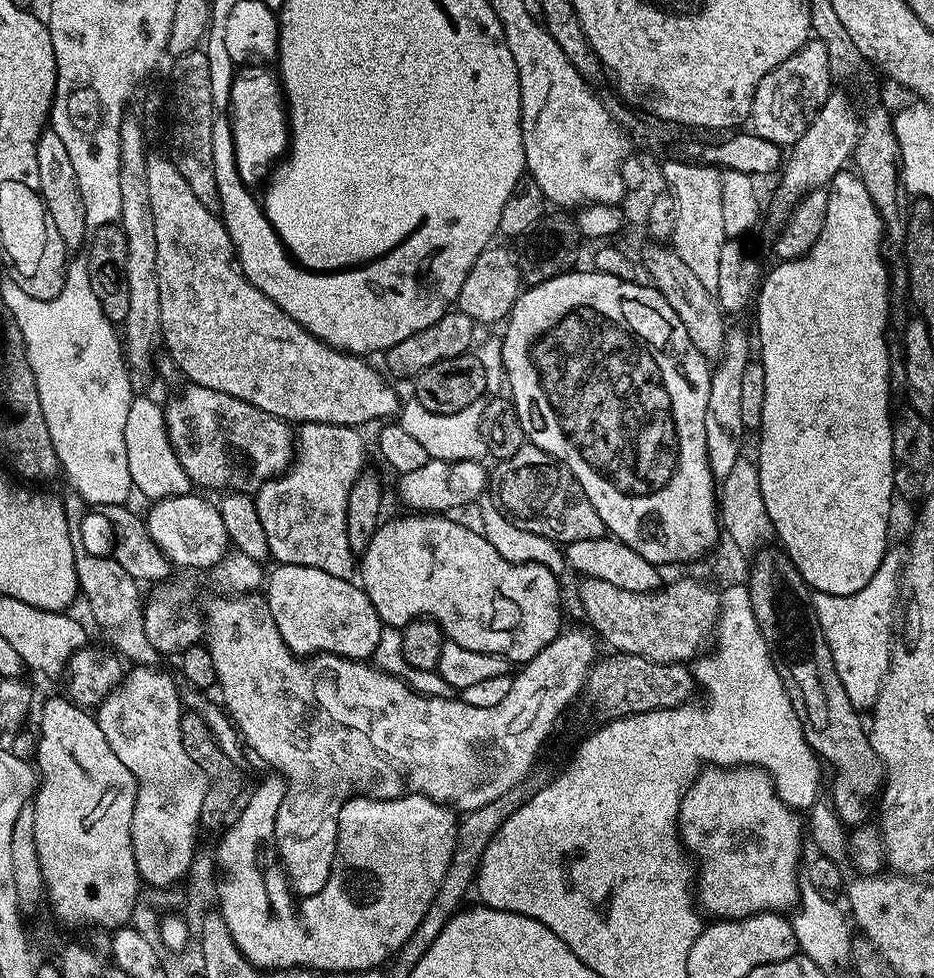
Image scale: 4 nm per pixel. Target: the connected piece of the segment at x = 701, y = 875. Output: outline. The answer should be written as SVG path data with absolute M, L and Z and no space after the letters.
M708 766L697 771L680 800L678 827L685 849L698 861L699 907L716 920L741 920L759 912L784 914L795 909L802 891L800 851L804 848L804 840L806 844L801 817L799 820L796 816L799 815L780 801L771 781L754 766Z

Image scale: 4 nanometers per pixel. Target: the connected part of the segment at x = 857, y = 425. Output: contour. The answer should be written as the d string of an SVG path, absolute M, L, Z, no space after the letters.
M855 171L839 172L826 189L826 218L818 242L802 258L780 260L777 268L767 269L758 289L758 303L755 305L756 328L760 331L758 340L758 363L766 370L766 403L762 405L762 426L760 436L760 460L758 467L761 478L762 499L766 514L769 515L775 539L779 547L794 562L798 574L813 593L825 592L834 596L854 594L874 578L882 558L888 553L888 519L892 516L892 496L896 492L894 482L894 450L892 449L893 413L888 413L890 397L888 392L888 342L890 339L890 268L884 264L884 220L870 198L870 190L860 181Z

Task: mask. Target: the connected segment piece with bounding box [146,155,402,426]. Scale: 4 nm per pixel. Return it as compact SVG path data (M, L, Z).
M153 155L146 166L146 182L150 186L150 210L154 210L154 246L156 247L156 269L158 270L158 294L162 302L162 322L160 323L160 334L163 347L168 347L167 355L177 366L179 375L185 376L185 381L206 386L210 390L218 390L222 394L230 394L258 410L268 412L272 416L277 416L280 420L286 420L293 425L302 424L347 424L349 426L361 426L368 424L371 420L387 421L395 417L402 407L401 397L396 397L396 392L371 368L369 362L363 356L354 356L350 352L343 352L337 348L331 348L326 342L322 342L314 334L310 334L290 314L283 312L281 308L258 286L254 286L244 276L238 267L237 257L234 255L232 239L228 236L228 231L224 228L224 221L217 213L211 212L202 202L198 202L198 197L194 195L194 190L190 190L190 182L178 174L178 170L172 164L171 159Z

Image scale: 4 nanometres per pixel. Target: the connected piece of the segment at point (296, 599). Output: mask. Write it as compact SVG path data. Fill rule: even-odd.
M276 564L273 572L266 576L266 599L268 609L286 642L288 649L301 658L327 654L329 656L343 656L345 660L363 660L375 657L378 638L386 627L380 621L378 610L359 583L351 584L343 580L340 574L326 574L326 570L314 566L301 564Z

